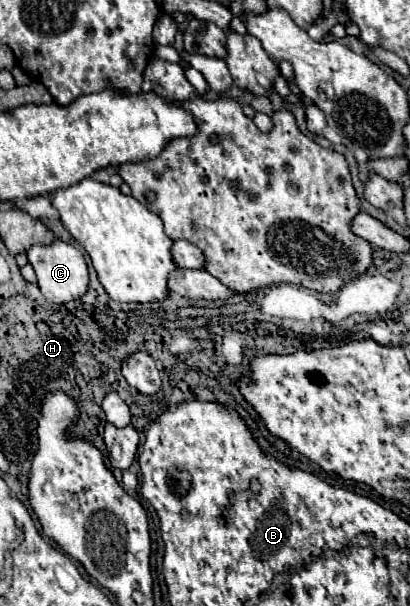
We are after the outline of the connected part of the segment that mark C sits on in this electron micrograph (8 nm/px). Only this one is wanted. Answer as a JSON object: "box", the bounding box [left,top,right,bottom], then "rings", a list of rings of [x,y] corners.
{"box":[27,239,89,305],"rings":[[[57,239],[55,243],[51,243],[47,247],[43,247],[43,245],[31,247],[27,251],[27,257],[29,257],[29,263],[33,265],[33,269],[37,273],[39,289],[41,289],[41,293],[45,295],[45,299],[49,303],[63,305],[63,303],[79,299],[81,295],[87,293],[89,271],[87,271],[87,263],[85,263],[85,257],[83,257],[83,253],[81,253],[79,247]]]}

